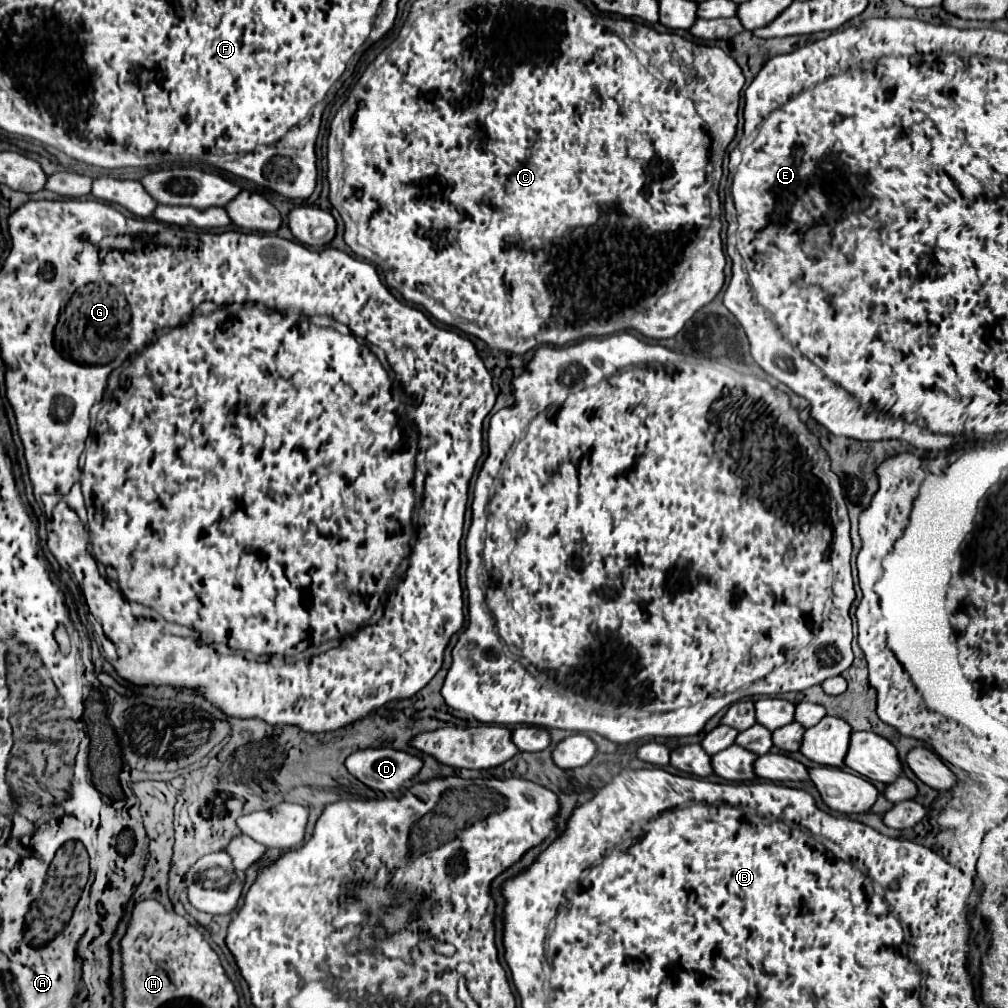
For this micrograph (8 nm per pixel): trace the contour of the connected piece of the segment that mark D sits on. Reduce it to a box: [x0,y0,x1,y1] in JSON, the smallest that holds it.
[346,747,422,791]

